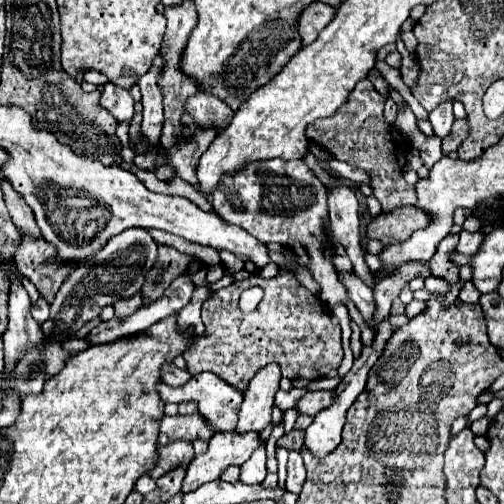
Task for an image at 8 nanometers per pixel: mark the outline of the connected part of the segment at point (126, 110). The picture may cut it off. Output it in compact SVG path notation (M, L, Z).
M108 82L104 86L104 92L102 92L102 98L100 98L100 104L114 114L114 118L118 122L124 122L124 120L130 120L134 116L134 100L130 96L130 92L126 88L120 88L112 82Z

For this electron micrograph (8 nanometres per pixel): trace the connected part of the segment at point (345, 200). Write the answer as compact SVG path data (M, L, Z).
M336 182L336 188L328 194L330 210L330 230L332 236L346 248L348 258L354 264L354 272L362 282L374 288L376 278L364 260L364 248L360 244L360 218L358 218L358 198L352 188Z

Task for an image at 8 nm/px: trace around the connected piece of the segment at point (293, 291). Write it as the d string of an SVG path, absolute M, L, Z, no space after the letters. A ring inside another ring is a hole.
M280 268L280 276L276 276L274 280L250 278L250 280L234 282L232 286L212 292L208 296L208 300L202 304L202 322L206 326L206 332L202 336L198 336L194 340L194 344L184 352L184 358L188 364L186 370L190 374L198 374L204 370L214 372L242 392L248 388L248 382L252 380L252 376L270 362L278 362L282 368L282 376L286 376L286 378L308 378L308 380L330 374L342 362L340 326L330 322L330 312L326 310L322 300L318 300L318 296L314 296L302 284L298 284L294 280L294 276L290 272L286 272L284 268ZM250 286L262 286L264 298L254 312L244 314L238 308L238 298L240 298L240 292Z

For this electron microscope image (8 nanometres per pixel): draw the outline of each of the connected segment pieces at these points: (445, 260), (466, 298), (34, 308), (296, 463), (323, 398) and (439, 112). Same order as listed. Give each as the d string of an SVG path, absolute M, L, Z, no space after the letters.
M448 234L440 244L436 256L430 260L430 274L446 278L448 284L460 282L460 268L458 264L450 262L450 254L454 252L454 246L458 244L458 234Z
M464 282L464 286L462 286L462 290L460 290L458 298L460 298L462 302L472 302L472 304L476 304L476 302L480 300L480 292L474 288L474 284Z
M40 297L35 303L32 304L30 313L32 317L41 325L50 317L50 306L43 298Z
M290 450L290 460L288 460L288 478L286 478L286 490L300 494L300 488L304 484L304 462L298 450Z
M318 390L318 392L308 392L308 394L296 404L296 408L298 408L302 414L316 416L320 410L330 408L332 402L334 402L334 390Z
M446 100L442 102L438 108L434 108L430 112L430 124L434 128L434 134L438 138L444 138L450 128L452 128L452 122L454 122L454 114L452 114L452 100Z

